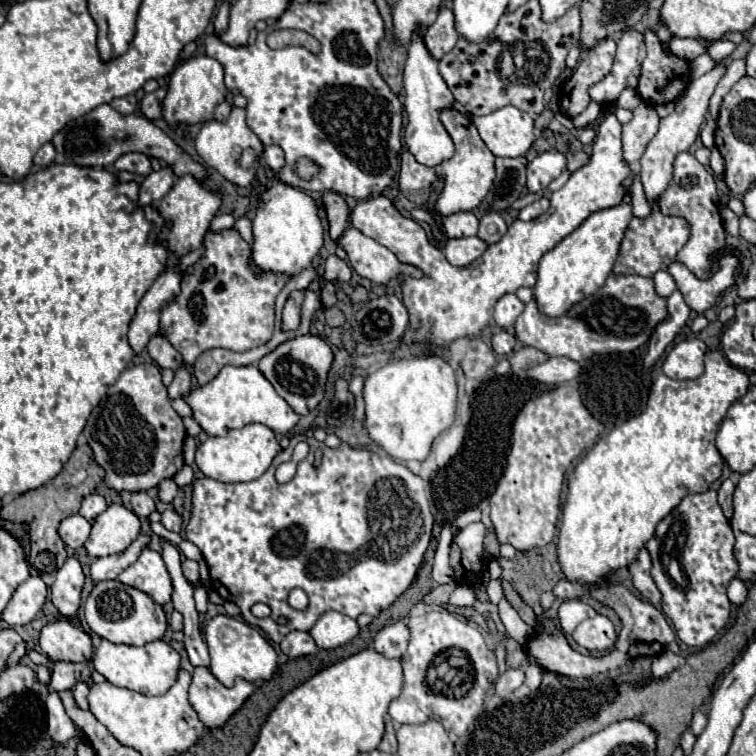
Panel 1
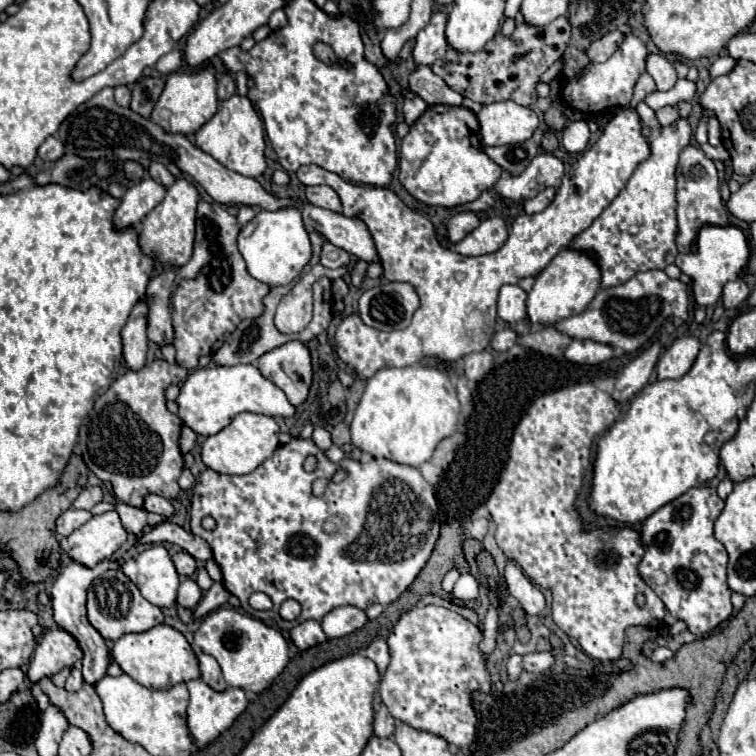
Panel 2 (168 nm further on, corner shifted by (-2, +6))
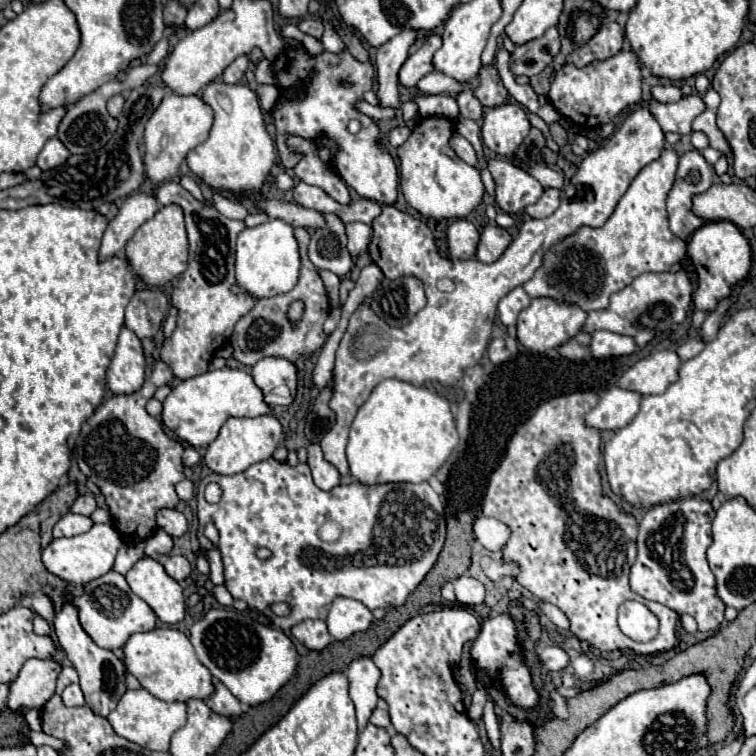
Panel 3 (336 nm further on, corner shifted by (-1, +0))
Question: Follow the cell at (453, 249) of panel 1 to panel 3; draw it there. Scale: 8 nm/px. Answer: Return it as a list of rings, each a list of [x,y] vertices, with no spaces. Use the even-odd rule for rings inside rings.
[[[488,225],[482,231],[480,243],[478,243],[478,251],[476,251],[476,259],[482,263],[494,263],[510,245],[512,237],[506,229],[498,227],[498,225]]]

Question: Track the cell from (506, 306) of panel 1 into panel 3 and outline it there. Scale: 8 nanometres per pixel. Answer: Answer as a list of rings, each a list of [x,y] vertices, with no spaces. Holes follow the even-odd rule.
[[[516,287],[512,289],[500,303],[498,303],[498,317],[500,321],[510,327],[510,325],[516,325],[516,319],[518,319],[518,313],[522,309],[526,309],[530,305],[530,297],[526,295],[526,291],[522,287]]]

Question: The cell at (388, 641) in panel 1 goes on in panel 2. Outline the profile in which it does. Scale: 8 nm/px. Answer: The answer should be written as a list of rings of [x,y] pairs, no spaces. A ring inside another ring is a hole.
[[[375,637],[375,639],[373,639],[371,643],[369,643],[369,647],[367,647],[365,655],[367,655],[369,659],[373,659],[373,661],[377,663],[379,671],[383,673],[383,671],[387,669],[389,661],[391,661],[391,655],[389,655],[389,645],[387,645],[387,639],[385,639],[385,637]]]

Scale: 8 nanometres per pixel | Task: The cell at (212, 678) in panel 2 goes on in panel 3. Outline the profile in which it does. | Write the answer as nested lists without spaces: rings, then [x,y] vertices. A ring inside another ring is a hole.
[[[214,681],[216,685],[216,691],[214,695],[206,701],[206,705],[216,713],[216,715],[222,715],[222,717],[228,717],[228,719],[234,719],[242,713],[242,705],[240,701],[230,693],[226,691],[226,687],[222,687],[222,683]]]

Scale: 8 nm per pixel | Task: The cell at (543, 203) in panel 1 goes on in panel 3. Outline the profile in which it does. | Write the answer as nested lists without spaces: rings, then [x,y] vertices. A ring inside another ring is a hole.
[[[546,189],[538,203],[526,207],[526,213],[534,219],[542,219],[542,217],[552,215],[558,209],[558,205],[560,205],[560,191],[558,189]]]

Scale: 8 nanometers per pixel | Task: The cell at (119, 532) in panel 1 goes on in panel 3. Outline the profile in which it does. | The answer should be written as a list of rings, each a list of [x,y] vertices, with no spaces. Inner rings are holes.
[[[102,523],[102,525],[92,525],[90,531],[76,535],[76,537],[62,537],[62,539],[54,539],[44,551],[42,551],[42,563],[44,567],[60,577],[66,583],[74,583],[74,585],[86,585],[92,579],[102,577],[104,573],[108,573],[114,565],[114,557],[118,553],[122,545],[122,539],[118,535],[118,531],[114,529],[112,523]]]

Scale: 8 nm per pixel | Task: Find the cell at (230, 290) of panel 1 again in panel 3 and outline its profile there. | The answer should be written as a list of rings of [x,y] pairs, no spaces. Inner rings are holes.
[[[162,183],[156,191],[156,199],[162,205],[178,205],[184,211],[188,241],[190,241],[190,261],[182,279],[176,281],[170,297],[172,305],[178,307],[180,317],[174,333],[164,339],[160,357],[170,365],[176,379],[192,379],[208,371],[208,365],[224,343],[228,343],[236,321],[254,307],[250,295],[238,295],[230,291],[234,283],[234,239],[246,227],[244,221],[234,221],[224,217],[212,205],[198,203],[180,183]]]

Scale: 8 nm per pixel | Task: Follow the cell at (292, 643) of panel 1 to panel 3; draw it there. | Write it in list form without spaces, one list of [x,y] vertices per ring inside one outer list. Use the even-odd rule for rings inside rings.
[[[304,619],[304,621],[300,621],[298,625],[292,627],[292,635],[300,643],[304,643],[308,649],[314,649],[314,651],[320,651],[328,643],[332,643],[326,621],[320,621],[320,619]]]

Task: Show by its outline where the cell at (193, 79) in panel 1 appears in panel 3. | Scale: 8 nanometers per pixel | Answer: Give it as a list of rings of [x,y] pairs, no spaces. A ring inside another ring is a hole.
[[[172,93],[162,99],[158,109],[148,119],[144,139],[142,139],[144,169],[146,169],[146,177],[152,181],[154,187],[158,187],[160,183],[178,175],[186,153],[190,149],[202,145],[208,139],[212,119],[214,119],[214,113],[210,111],[210,107],[206,107],[206,103],[202,103],[200,95],[180,97],[180,95]]]

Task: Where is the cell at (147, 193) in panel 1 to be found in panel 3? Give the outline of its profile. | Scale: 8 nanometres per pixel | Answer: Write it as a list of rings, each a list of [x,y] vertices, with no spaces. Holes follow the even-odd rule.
[[[138,193],[128,197],[118,215],[108,223],[104,237],[102,237],[102,247],[100,247],[100,261],[108,257],[118,256],[125,258],[125,247],[130,241],[130,237],[136,233],[136,229],[146,223],[148,219],[154,217],[158,211],[158,203],[154,195]]]

